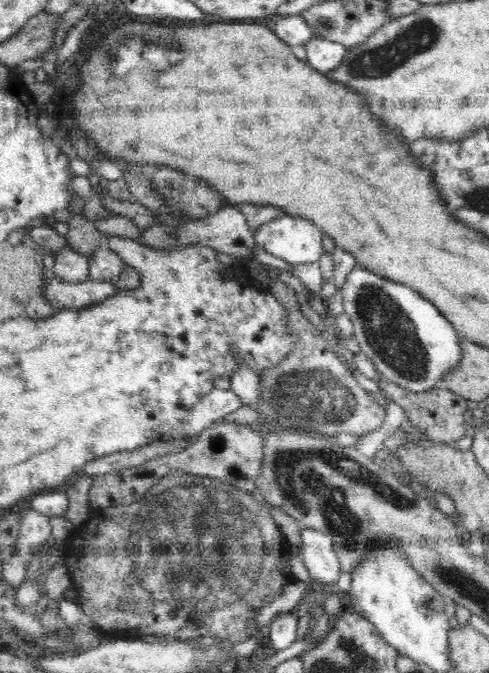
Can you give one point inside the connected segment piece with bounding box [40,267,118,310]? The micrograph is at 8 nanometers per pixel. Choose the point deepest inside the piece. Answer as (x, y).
(61, 295)

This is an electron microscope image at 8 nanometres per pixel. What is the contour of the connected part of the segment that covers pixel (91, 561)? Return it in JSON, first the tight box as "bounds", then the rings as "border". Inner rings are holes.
{"bounds":[64,472,296,643],"border":[[[169,472],[162,477],[146,494],[132,504],[122,504],[122,506],[108,506],[108,508],[91,509],[84,524],[75,528],[68,538],[64,562],[72,580],[72,587],[77,591],[76,603],[82,608],[82,612],[95,621],[94,628],[97,633],[114,639],[140,639],[146,635],[164,635],[167,638],[179,640],[201,639],[217,637],[229,643],[239,643],[254,635],[258,636],[259,629],[256,626],[255,616],[264,606],[274,601],[288,584],[296,580],[290,571],[288,558],[292,554],[292,546],[288,538],[282,534],[280,527],[276,524],[272,513],[250,493],[238,490],[235,486],[209,476],[192,476],[189,473]]]}

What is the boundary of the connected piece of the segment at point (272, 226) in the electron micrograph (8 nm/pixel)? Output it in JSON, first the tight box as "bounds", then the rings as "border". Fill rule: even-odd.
{"bounds":[253,215,325,265],"border":[[[289,215],[282,216],[277,220],[264,224],[253,234],[254,241],[259,248],[278,257],[278,259],[286,260],[292,265],[310,264],[319,262],[322,255],[325,254],[322,240],[325,234],[316,224],[310,220]]]}

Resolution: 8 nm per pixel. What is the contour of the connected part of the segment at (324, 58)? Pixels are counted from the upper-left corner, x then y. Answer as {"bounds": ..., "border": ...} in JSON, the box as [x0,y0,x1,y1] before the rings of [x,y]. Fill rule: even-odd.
{"bounds":[304,37,348,74],"border":[[[312,37],[304,46],[307,63],[324,74],[334,70],[344,60],[348,50],[342,44],[320,37]]]}

